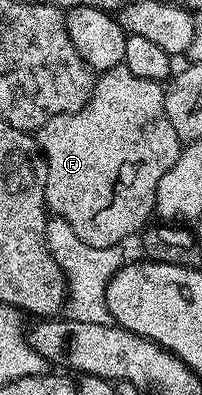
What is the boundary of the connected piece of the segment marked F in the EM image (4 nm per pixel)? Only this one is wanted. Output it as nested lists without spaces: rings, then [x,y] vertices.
[[[121,64],[112,69],[104,69],[98,74],[95,90],[91,92],[91,97],[85,103],[85,107],[81,107],[72,113],[62,113],[53,119],[49,119],[49,123],[45,123],[37,131],[39,147],[43,151],[43,158],[47,161],[45,203],[54,216],[63,217],[65,223],[69,223],[69,227],[73,227],[73,231],[77,231],[77,239],[81,239],[81,243],[89,243],[89,247],[97,247],[98,249],[123,245],[126,242],[126,237],[133,236],[135,232],[136,236],[152,220],[155,213],[157,185],[161,183],[161,177],[165,175],[165,171],[169,171],[169,167],[173,167],[173,163],[177,163],[181,148],[177,131],[173,131],[173,123],[169,123],[169,115],[165,115],[165,95],[163,90],[164,86],[160,82],[153,79],[140,79],[138,75],[133,75],[133,71],[129,71],[127,65]]]

